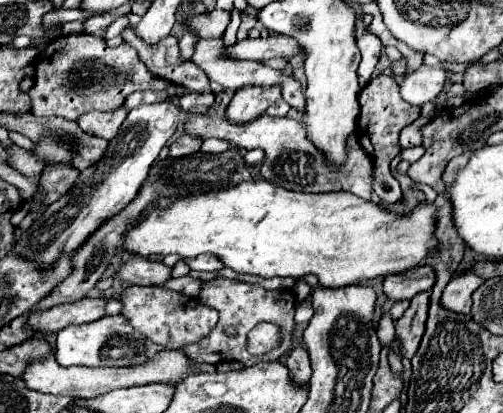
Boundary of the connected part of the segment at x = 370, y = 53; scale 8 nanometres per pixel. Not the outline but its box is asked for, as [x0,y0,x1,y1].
[356,33,382,87]

